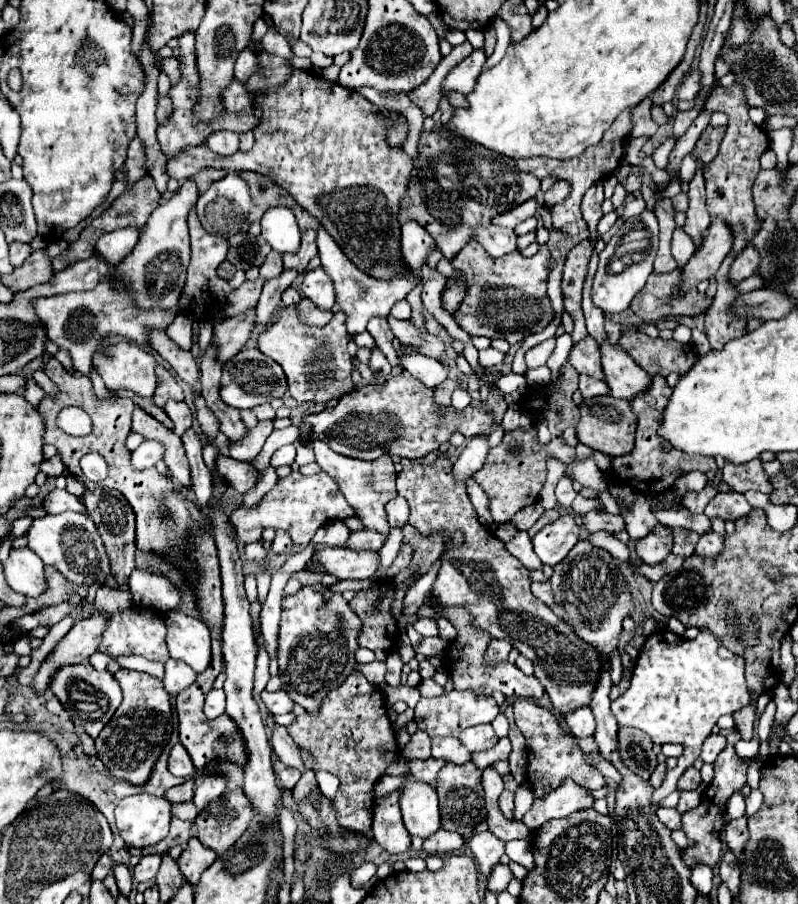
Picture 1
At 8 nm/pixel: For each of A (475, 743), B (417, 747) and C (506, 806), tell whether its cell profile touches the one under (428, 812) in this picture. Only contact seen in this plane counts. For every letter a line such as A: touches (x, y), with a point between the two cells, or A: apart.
A: apart
B: apart
C: apart

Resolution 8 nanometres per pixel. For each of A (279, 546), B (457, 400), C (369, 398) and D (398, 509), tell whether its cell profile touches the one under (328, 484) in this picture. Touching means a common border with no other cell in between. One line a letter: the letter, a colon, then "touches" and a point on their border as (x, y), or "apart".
A: touches (288, 534)
B: apart
C: apart
D: apart

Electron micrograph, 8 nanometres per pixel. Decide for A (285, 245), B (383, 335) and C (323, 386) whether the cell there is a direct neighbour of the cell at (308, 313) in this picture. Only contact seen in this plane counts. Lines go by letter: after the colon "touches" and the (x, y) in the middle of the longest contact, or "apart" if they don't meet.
A: apart
B: apart
C: touches (307, 324)

